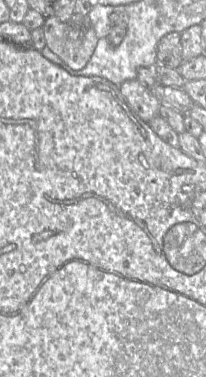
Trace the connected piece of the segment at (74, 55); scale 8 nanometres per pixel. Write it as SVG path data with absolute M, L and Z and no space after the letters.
M51 16L45 18L42 28L46 46L70 68L81 70L86 66L99 39L91 26L77 27Z

